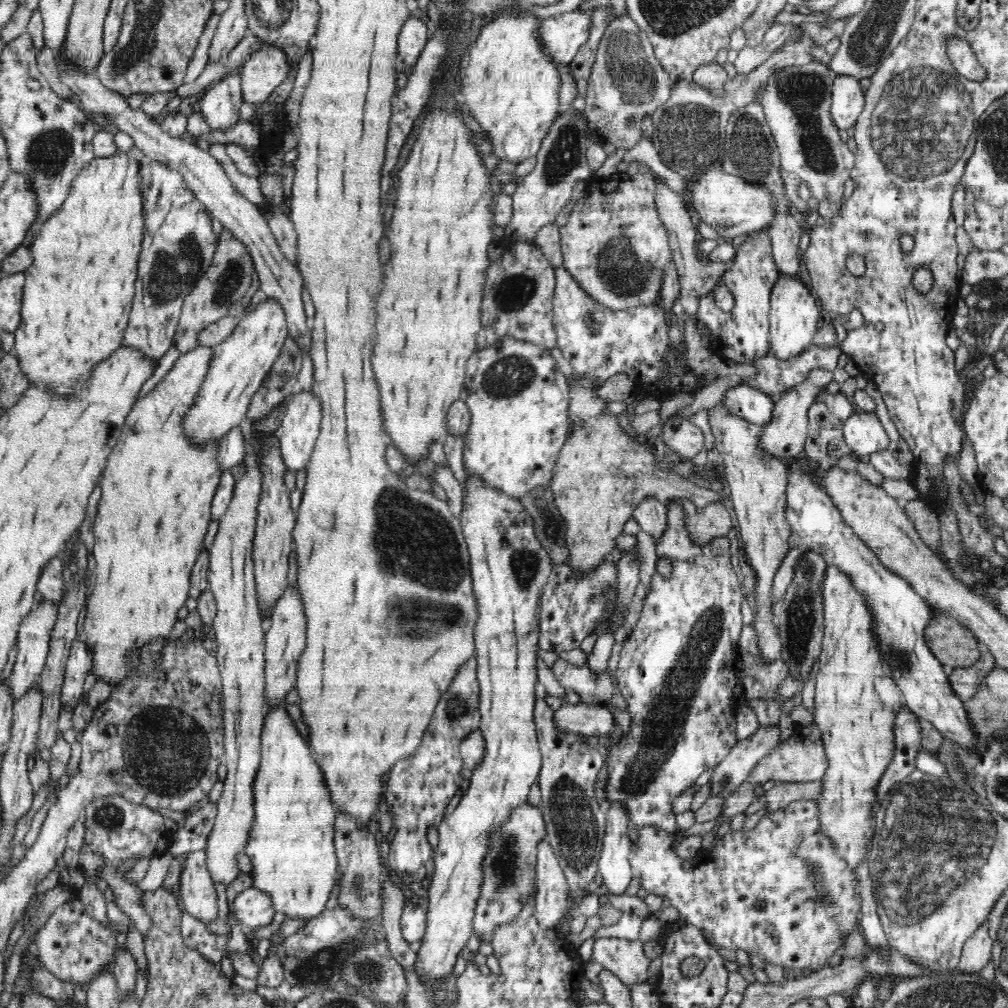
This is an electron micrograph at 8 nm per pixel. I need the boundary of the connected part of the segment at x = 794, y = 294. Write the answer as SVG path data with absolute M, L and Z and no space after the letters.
M781 274L770 294L769 352L780 361L788 361L802 354L812 344L818 330L820 308L809 288L798 278Z

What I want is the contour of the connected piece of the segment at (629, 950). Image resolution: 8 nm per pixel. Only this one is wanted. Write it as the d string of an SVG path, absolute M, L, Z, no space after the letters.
M592 938L592 958L613 973L616 980L622 981L628 989L648 982L651 960L646 957L644 944L640 940Z

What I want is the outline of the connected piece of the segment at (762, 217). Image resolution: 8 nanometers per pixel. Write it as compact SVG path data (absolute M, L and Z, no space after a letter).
M711 167L690 181L687 205L691 205L698 218L714 228L719 236L738 242L749 233L766 230L766 226L769 226L775 215L771 194L763 184L750 184L742 178L727 174L722 168Z

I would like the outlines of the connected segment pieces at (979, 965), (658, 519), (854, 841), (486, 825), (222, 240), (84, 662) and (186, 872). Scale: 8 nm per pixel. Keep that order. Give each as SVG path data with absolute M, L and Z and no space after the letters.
M988 919L981 928L974 932L966 944L964 944L961 959L956 968L957 972L976 974L980 970L984 970L984 966L988 964L993 951L993 942L988 934Z
M646 498L633 513L637 524L640 524L641 530L648 532L654 540L662 538L662 534L666 532L668 508L665 503L662 503L654 498Z
M828 564L826 568L826 576L824 576L824 584L822 584L822 597L824 597L824 636L822 638L821 654L819 655L819 672L816 676L815 682L815 701L814 701L814 720L821 730L821 737L823 740L823 747L828 759L828 766L824 776L821 778L823 789L819 794L819 797L815 799L820 811L820 830L834 843L838 855L848 863L848 867L852 869L852 873L855 874L857 869L861 866L861 863L869 857L869 851L874 836L875 830L875 815L883 808L883 803L880 802L880 806L876 803L876 795L874 790L880 782L880 778L884 776L888 764L892 762L894 758L894 720L898 716L898 710L903 704L903 694L900 692L899 686L894 682L892 678L892 671L887 665L888 662L884 662L884 659L880 655L880 647L878 647L878 641L873 636L873 616L869 612L865 598L854 588L852 581L849 580L848 575L844 574L841 570L838 570L833 564Z
M476 473L467 476L462 499L464 506L459 521L469 550L471 579L478 611L473 633L479 680L479 729L485 740L485 751L480 764L472 771L467 792L437 828L440 842L433 857L435 872L427 894L426 934L421 938L422 944L414 964L415 973L424 988L432 987L437 981L452 981L456 976L459 970L458 954L462 952L470 936L475 934L473 919L476 901L484 885L483 863L490 851L490 836L496 832L496 828L506 824L514 808L528 800L530 788L539 780L542 766L533 715L537 698L534 685L538 681L536 659L539 653L541 596L554 564L535 535L533 519L524 511L519 500L484 483Z
M223 228L216 242L214 256L208 270L199 277L194 290L183 300L179 321L173 338L174 346L184 354L198 348L198 332L210 324L228 316L228 309L235 302L240 301L252 282L252 273L255 270L253 259L247 248L236 240L232 233Z
M76 640L71 647L67 660L63 685L61 688L61 706L75 709L82 696L82 687L86 676L91 673L92 650L84 642Z
M204 851L185 856L180 882L180 905L193 918L210 925L218 918L218 896L214 889Z

